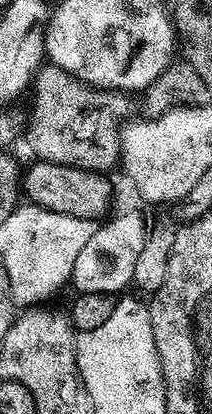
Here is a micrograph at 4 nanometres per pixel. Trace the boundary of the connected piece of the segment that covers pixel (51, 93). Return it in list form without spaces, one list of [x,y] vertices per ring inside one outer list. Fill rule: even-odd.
[[[52,65],[42,66],[38,71],[36,87],[29,143],[38,160],[100,173],[109,173],[113,166],[118,166],[121,158],[121,132],[130,118],[130,96],[126,92],[90,87],[77,76],[69,75]]]

